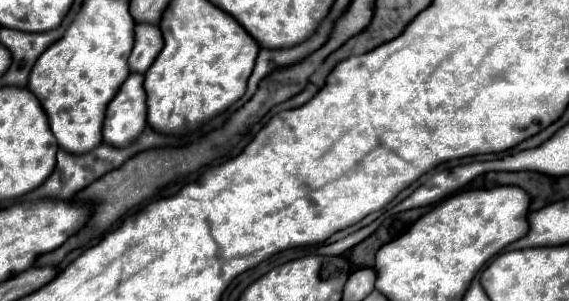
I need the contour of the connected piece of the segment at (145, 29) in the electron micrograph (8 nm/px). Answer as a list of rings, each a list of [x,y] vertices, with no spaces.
[[[135,24],[135,46],[129,56],[129,70],[145,74],[145,70],[151,66],[151,62],[157,58],[157,52],[161,52],[163,38],[159,26],[137,26]]]

